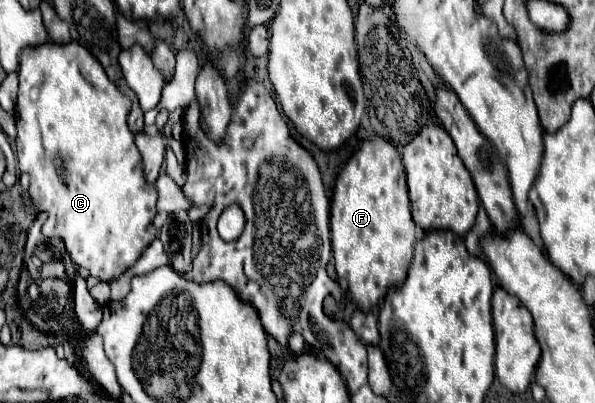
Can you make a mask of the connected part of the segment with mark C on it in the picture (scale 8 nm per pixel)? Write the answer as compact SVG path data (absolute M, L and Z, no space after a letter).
M53 43L23 49L19 55L19 99L17 99L17 165L31 177L31 199L49 219L43 235L61 237L73 263L85 267L93 277L115 279L131 267L143 249L157 237L153 219L157 215L155 187L145 183L141 155L127 129L131 101L107 79L101 63L79 43Z

